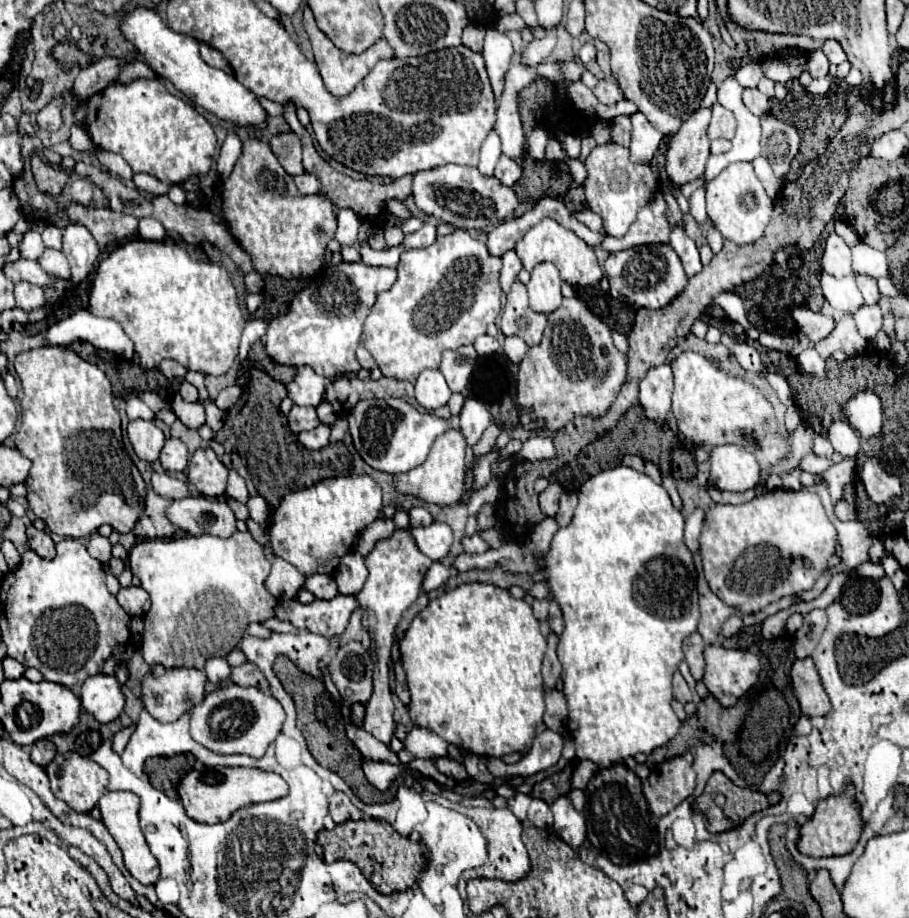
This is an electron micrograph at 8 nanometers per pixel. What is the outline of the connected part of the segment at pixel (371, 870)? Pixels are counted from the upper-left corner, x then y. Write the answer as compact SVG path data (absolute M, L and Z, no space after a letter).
M369 819L369 821L345 821L335 825L335 829L323 829L317 835L317 843L323 847L323 857L327 863L345 859L355 863L365 879L383 895L391 895L397 891L407 891L419 879L421 871L425 869L429 851L423 843L415 843L409 837L399 835L389 823Z

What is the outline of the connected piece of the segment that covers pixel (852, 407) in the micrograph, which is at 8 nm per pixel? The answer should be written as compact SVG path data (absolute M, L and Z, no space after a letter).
M861 389L847 399L841 407L849 425L861 433L863 439L879 437L883 427L883 403L881 397L871 389Z

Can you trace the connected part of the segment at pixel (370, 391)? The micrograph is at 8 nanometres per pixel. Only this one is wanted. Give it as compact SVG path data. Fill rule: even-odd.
M341 377L335 383L327 383L327 395L325 399L333 405L335 413L339 417L347 415L351 407L361 401L361 399L389 399L389 397L399 397L405 399L409 405L417 407L419 411L425 411L415 395L413 395L413 385L409 381L397 381L397 379L387 379L381 377L379 381L359 381L351 377Z

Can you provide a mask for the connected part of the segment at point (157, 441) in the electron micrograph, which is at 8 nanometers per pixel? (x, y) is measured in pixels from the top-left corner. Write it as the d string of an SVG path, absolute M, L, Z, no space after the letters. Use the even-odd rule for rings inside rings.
M143 419L131 421L127 427L127 435L129 435L129 441L131 441L135 453L141 459L145 459L149 463L155 463L159 459L163 445L165 445L165 435L161 429L155 427L155 423L143 421Z

